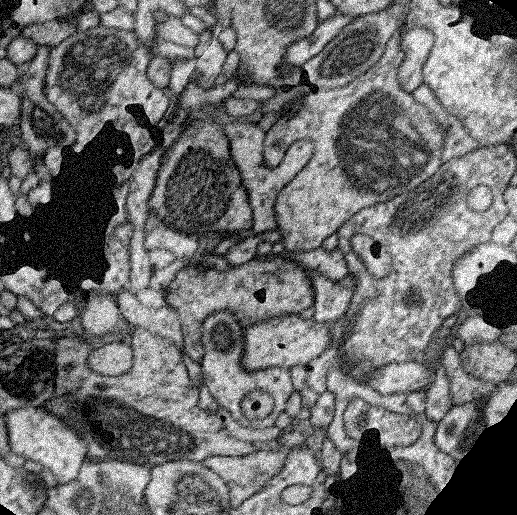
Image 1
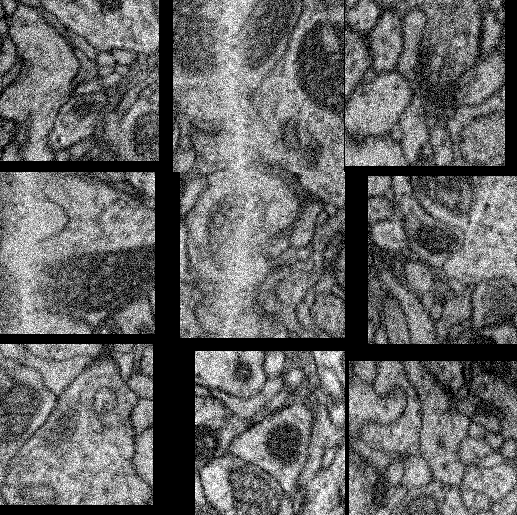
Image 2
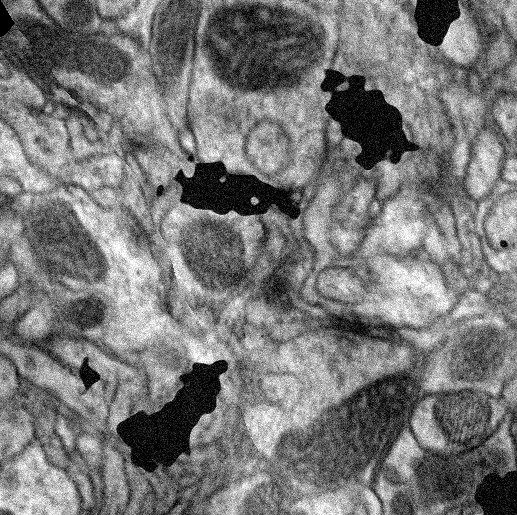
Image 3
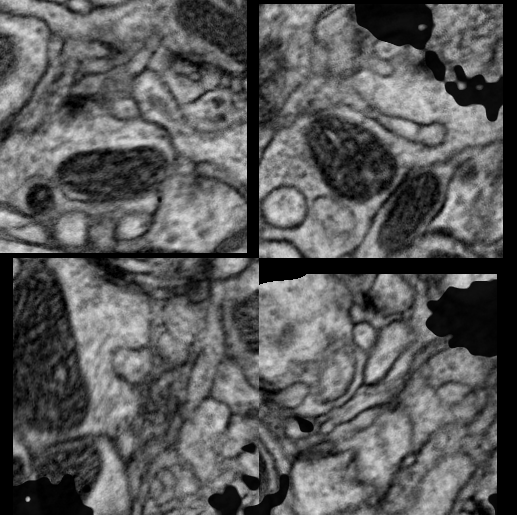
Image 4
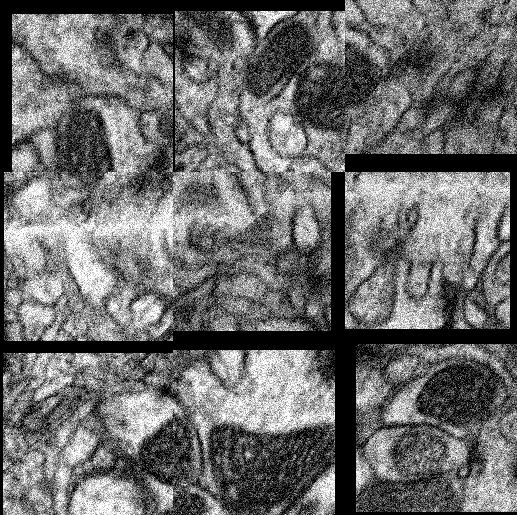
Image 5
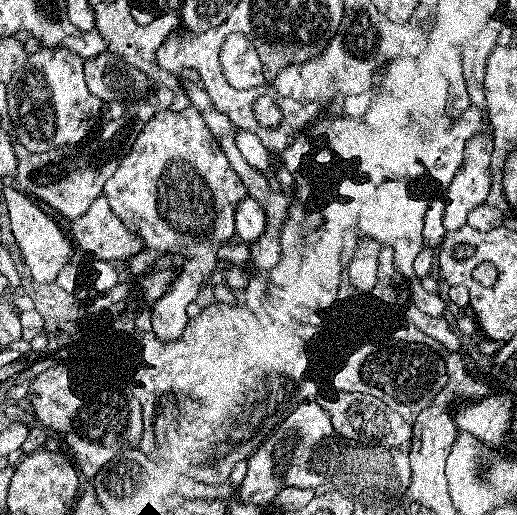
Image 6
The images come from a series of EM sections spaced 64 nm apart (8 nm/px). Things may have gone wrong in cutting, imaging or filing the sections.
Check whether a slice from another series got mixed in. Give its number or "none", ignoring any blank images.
none

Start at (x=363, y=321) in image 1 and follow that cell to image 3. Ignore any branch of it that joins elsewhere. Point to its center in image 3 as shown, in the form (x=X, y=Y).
(x=386, y=62)

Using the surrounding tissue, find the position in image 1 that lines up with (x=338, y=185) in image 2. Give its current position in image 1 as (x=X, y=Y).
(x=295, y=228)

